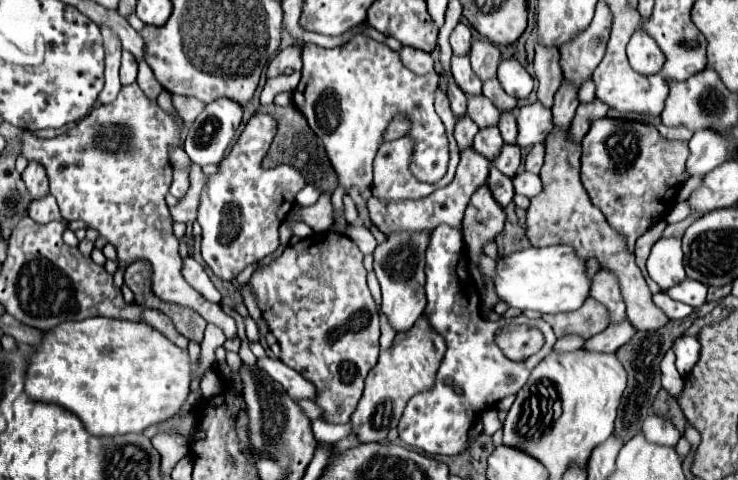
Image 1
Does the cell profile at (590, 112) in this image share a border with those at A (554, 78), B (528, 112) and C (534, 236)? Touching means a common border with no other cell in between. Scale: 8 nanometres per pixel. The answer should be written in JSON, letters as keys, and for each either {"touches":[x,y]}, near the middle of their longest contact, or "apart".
{"A":"apart","B":"apart","C":{"touches":[571,141]}}

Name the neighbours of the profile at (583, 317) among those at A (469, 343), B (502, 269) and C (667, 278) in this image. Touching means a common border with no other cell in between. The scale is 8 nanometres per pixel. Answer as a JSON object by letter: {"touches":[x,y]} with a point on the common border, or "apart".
{"A":{"touches":[550,326]},"B":{"touches":[567,311]},"C":"apart"}

